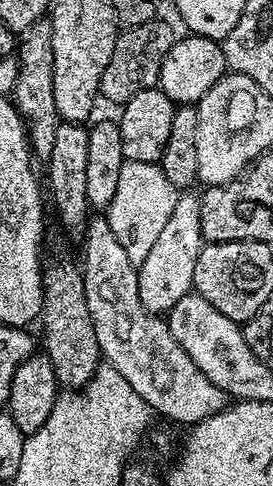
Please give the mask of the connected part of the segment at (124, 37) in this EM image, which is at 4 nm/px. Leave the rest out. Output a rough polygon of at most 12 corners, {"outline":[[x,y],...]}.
{"outline":[[155,18],[118,33],[100,79],[103,100],[124,106],[160,83],[177,39]]}

